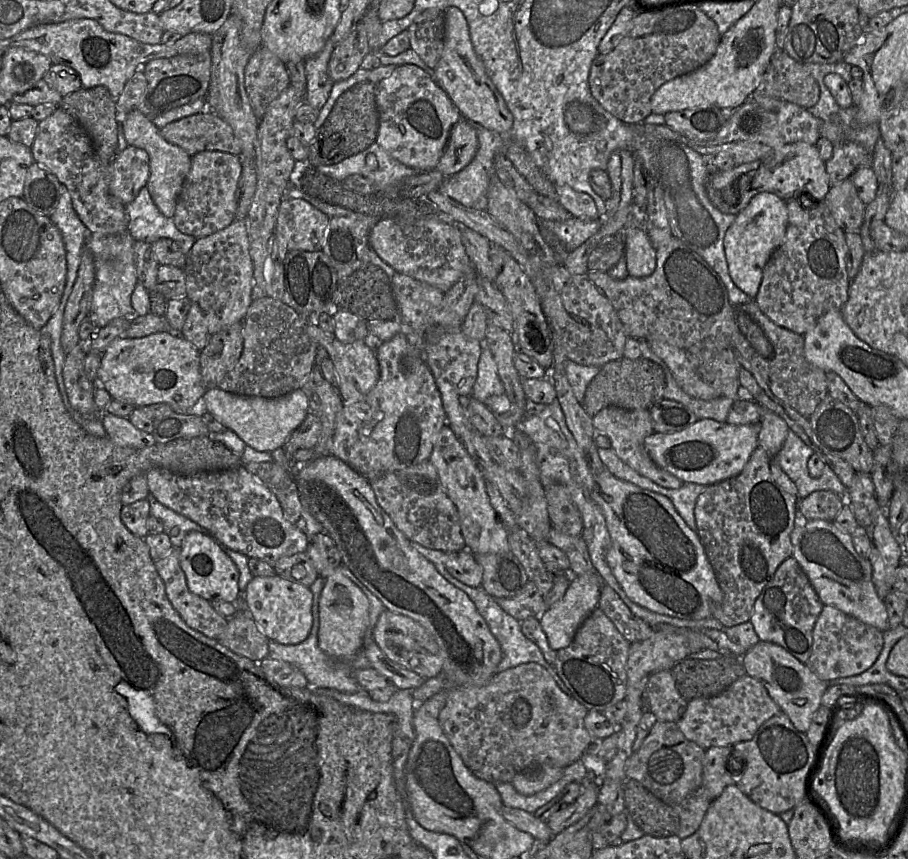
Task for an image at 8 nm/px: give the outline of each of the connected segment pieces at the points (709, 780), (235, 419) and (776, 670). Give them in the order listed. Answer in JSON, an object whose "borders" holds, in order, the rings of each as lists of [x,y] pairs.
{"borders":[[[[714,746],[705,752],[703,781],[711,801],[719,797],[727,786],[736,784],[736,779],[727,770],[731,752],[732,746]]],[[[220,388],[208,389],[204,395],[206,411],[227,429],[235,432],[245,445],[261,452],[283,447],[289,436],[304,421],[309,412],[308,398],[301,389],[276,398],[230,393]]],[[[772,642],[756,643],[741,657],[741,663],[748,675],[765,686],[771,698],[789,717],[795,728],[806,733],[815,713],[822,705],[821,699],[830,686],[829,683],[818,678],[806,663],[799,661],[786,649]]]]}

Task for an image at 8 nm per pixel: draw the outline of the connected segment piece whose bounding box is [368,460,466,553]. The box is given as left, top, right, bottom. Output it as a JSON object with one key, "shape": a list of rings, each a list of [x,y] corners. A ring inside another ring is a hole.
{"shape":[[[430,460],[368,481],[380,507],[411,542],[445,553],[466,549],[458,511],[446,494]]]}

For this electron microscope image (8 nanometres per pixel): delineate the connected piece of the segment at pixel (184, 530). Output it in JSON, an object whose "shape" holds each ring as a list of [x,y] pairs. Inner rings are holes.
{"shape":[[[149,495],[147,500],[150,505],[150,515],[162,520],[163,533],[169,537],[172,547],[180,548],[185,536],[193,531],[209,535],[206,529],[161,504],[153,496]]]}

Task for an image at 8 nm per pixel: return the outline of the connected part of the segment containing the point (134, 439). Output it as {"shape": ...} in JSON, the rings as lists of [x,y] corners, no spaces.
{"shape":[[[102,412],[102,423],[106,436],[120,446],[142,449],[156,443],[151,433],[137,429],[129,418]]]}

